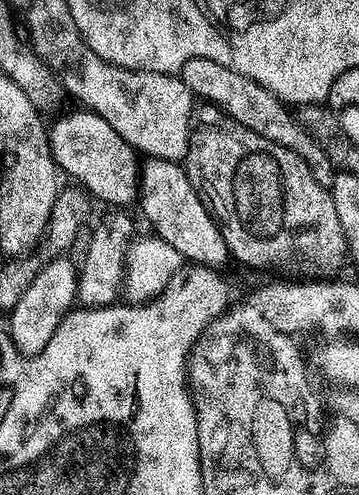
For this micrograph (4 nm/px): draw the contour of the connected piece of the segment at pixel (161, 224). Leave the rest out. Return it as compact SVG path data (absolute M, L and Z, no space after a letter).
M151 158L141 168L140 208L154 227L155 236L170 243L183 260L191 264L220 269L231 258L224 232L205 203L199 190L193 187L188 172L179 162Z

